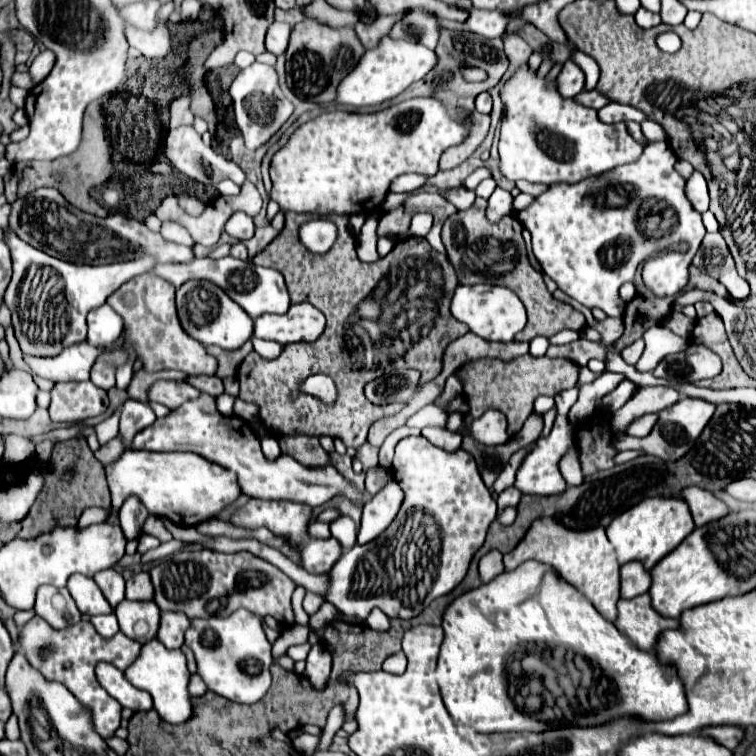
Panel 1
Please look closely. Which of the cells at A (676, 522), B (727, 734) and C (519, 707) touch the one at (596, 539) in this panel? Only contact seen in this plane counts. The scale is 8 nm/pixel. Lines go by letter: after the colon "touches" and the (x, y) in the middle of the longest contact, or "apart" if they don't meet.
A: touches (612, 545)
B: apart
C: touches (566, 581)

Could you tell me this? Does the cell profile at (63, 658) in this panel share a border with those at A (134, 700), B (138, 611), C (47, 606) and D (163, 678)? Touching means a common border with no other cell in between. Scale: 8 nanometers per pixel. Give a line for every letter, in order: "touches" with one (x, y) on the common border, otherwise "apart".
A: touches (100, 683)
B: touches (130, 637)
C: touches (55, 627)
D: touches (134, 658)

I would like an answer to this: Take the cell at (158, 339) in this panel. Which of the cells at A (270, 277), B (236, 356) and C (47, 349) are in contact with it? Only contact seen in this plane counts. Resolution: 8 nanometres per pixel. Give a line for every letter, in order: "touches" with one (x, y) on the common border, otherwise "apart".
A: touches (164, 279)
B: touches (215, 359)
C: touches (122, 284)

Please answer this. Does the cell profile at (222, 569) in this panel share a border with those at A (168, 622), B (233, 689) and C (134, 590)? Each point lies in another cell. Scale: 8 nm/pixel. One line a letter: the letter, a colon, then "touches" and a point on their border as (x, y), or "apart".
A: touches (176, 611)
B: touches (227, 615)
C: touches (152, 585)

